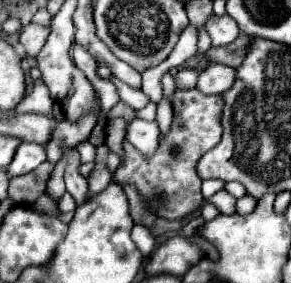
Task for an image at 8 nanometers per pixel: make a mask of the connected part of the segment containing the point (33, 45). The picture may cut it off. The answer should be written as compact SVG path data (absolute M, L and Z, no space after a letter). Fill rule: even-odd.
M41 24L25 26L19 34L19 42L23 44L25 54L35 58L39 54L39 50L43 48L43 44L47 42L49 34L51 34L51 26L41 26Z

